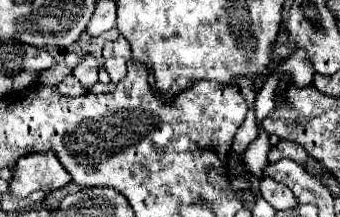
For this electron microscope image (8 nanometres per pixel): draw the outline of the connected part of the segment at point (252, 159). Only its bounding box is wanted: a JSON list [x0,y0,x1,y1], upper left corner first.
[244,128,272,180]

